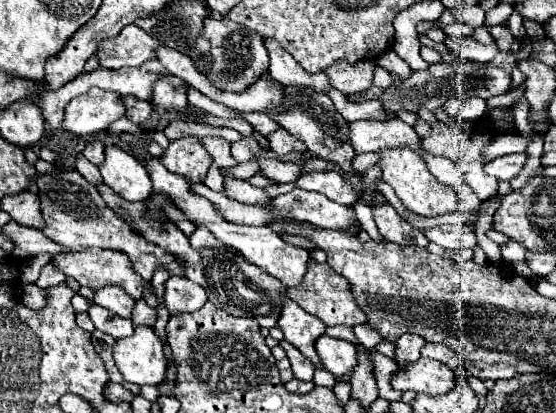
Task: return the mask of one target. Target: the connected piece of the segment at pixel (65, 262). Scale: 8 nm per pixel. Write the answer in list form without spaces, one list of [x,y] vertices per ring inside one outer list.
[[[83,249],[83,251],[67,251],[51,255],[51,263],[55,269],[61,269],[67,277],[73,277],[79,281],[79,285],[85,287],[101,287],[101,285],[117,285],[127,295],[131,295],[135,301],[143,299],[143,291],[153,291],[151,281],[143,281],[139,275],[135,275],[135,269],[129,261],[129,257],[123,251],[103,251],[103,249]]]

